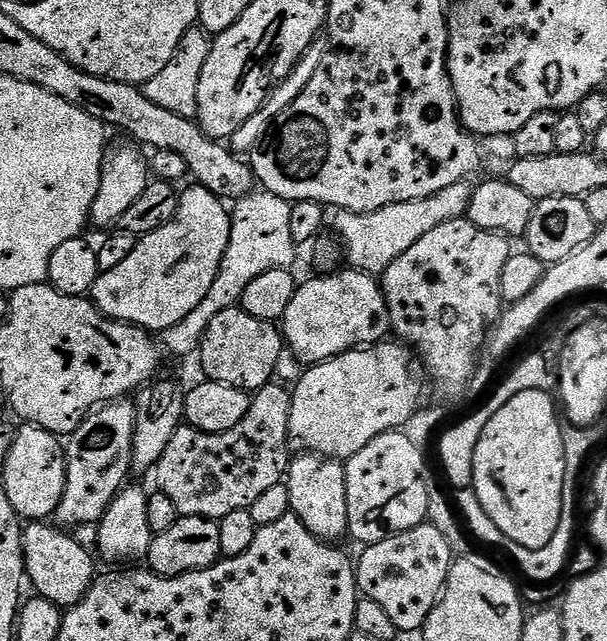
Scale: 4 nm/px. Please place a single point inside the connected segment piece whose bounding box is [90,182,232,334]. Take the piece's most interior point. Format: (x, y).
(170, 270)

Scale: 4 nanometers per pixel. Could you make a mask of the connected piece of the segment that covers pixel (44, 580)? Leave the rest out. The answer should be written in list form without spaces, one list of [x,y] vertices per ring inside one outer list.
[[[32,522],[24,528],[24,571],[31,587],[32,584],[36,587],[35,595],[54,602],[62,610],[67,610],[73,608],[92,589],[92,582],[98,575],[98,569],[96,569],[95,562],[92,561],[93,553],[89,549],[78,546],[75,535],[69,534],[59,527],[51,528],[50,525],[51,523],[48,522]]]

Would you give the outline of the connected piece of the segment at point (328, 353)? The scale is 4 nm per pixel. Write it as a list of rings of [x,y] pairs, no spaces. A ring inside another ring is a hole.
[[[347,270],[320,274],[317,280],[299,285],[282,321],[287,351],[301,365],[324,364],[343,352],[361,346],[379,344],[389,335],[388,307],[381,281],[375,275]]]

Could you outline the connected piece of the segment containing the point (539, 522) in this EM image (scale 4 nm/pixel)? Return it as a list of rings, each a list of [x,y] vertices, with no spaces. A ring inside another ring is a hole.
[[[529,386],[524,392],[514,394],[506,406],[490,418],[474,452],[471,491],[475,492],[478,502],[482,502],[482,510],[486,510],[490,522],[494,522],[508,540],[530,550],[546,546],[562,518],[565,429],[561,417],[556,417],[556,410],[558,414],[557,401],[552,401],[550,393]]]

